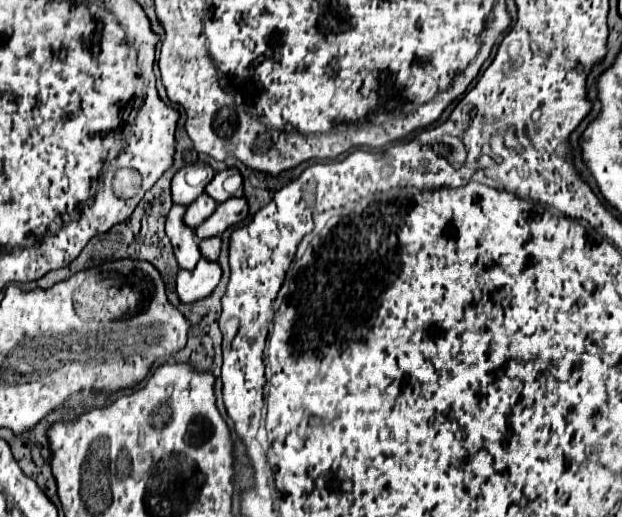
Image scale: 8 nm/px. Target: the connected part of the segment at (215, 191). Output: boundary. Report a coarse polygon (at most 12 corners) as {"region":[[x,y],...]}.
{"region":[[225,169],[211,179],[205,193],[217,203],[231,197],[243,197],[243,189],[233,195],[223,189],[225,179],[235,173],[235,169]]}

